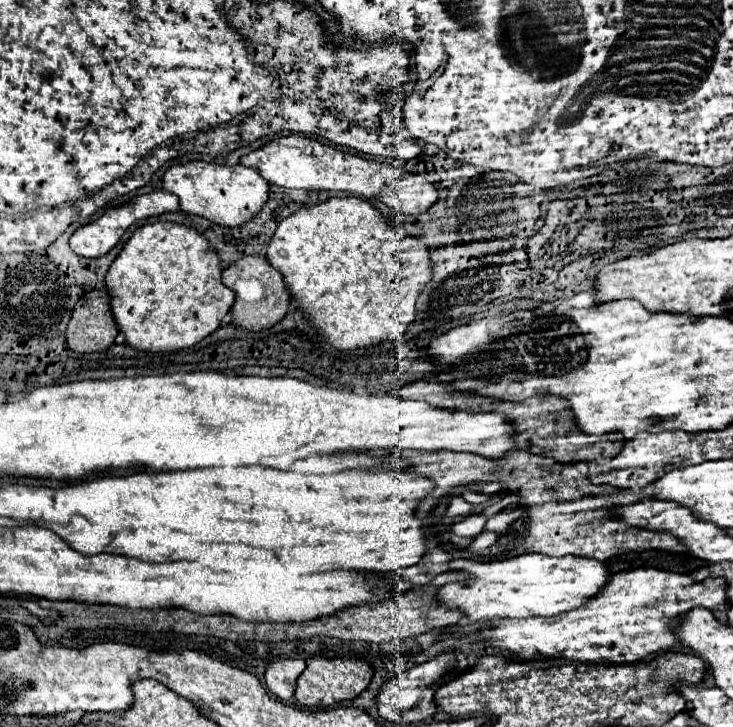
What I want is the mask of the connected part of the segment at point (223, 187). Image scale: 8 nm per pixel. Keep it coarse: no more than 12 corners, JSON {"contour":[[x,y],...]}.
{"contour":[[172,165],[164,189],[180,209],[240,227],[270,185],[242,165]]}

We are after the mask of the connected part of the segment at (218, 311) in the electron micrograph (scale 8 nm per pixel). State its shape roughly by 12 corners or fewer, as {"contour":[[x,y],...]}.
{"contour":[[138,227],[106,273],[126,345],[178,351],[236,299],[196,229]]}

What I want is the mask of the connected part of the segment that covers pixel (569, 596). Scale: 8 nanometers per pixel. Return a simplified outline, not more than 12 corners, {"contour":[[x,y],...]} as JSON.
{"contour":[[456,559],[438,599],[470,621],[554,617],[610,581],[602,561]]}

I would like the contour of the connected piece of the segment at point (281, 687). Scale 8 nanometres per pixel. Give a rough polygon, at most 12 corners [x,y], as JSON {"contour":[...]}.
{"contour":[[280,659],[266,667],[266,687],[292,701],[302,659]]}

